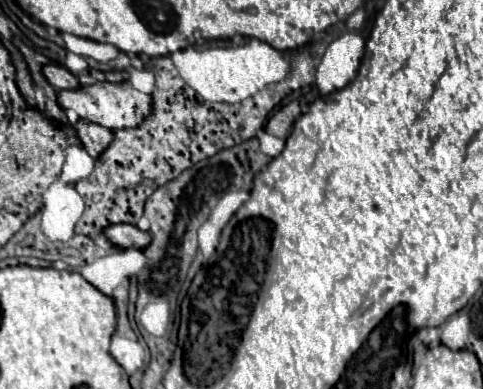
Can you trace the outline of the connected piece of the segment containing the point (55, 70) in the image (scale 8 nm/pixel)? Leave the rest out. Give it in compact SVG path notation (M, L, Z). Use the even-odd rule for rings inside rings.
M45 64L45 66L41 68L41 72L43 72L45 80L47 80L53 88L57 88L57 90L73 90L73 88L79 86L77 78L75 78L67 68L63 68L63 66Z

